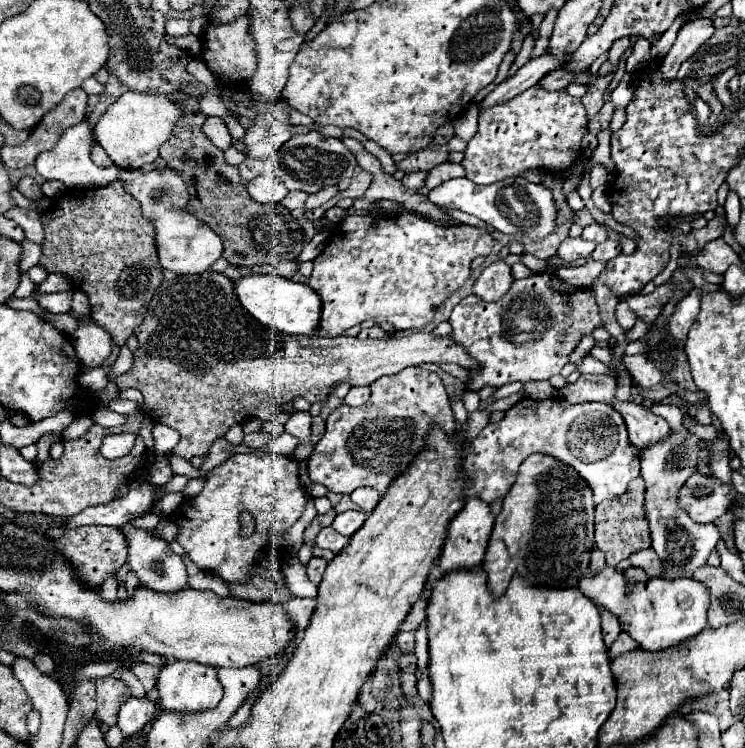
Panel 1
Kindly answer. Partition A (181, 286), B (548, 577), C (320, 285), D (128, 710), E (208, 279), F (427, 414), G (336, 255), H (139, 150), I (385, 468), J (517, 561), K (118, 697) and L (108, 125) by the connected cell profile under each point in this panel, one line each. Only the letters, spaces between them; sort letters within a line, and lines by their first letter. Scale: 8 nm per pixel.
A E
B J
C G
D
F I
H L
K

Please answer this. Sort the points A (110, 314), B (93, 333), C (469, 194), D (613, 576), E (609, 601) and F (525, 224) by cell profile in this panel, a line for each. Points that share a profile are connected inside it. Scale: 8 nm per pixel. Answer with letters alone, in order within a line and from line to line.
A
B
C F
D E

